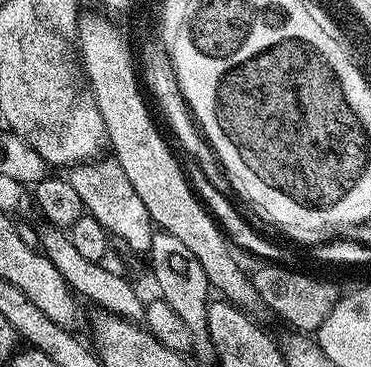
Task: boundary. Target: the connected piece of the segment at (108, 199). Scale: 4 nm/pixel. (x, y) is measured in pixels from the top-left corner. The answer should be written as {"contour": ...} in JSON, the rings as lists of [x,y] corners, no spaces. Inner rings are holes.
{"contour":[[[90,164],[75,165],[68,174],[72,188],[76,188],[76,192],[80,195],[83,207],[93,218],[100,220],[100,224],[117,241],[119,238],[128,249],[145,255],[150,249],[152,236],[156,230],[143,201],[136,194],[135,188],[132,188],[132,184],[118,178],[117,182],[112,175],[101,174],[92,167],[94,166]]]}

